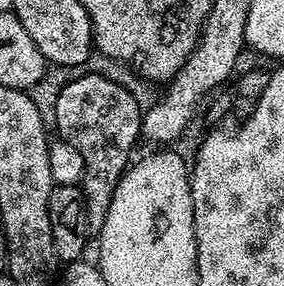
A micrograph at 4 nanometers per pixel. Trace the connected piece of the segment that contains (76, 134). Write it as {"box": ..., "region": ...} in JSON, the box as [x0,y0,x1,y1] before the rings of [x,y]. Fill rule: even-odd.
{"box":[52,73,142,227],"region":[[[84,73],[84,76],[75,76],[63,87],[52,112],[59,140],[73,145],[83,158],[84,177],[80,188],[87,205],[87,219],[94,227],[104,223],[114,189],[128,169],[132,149],[142,135],[142,107],[139,107],[132,94],[129,88],[108,78]]]}

